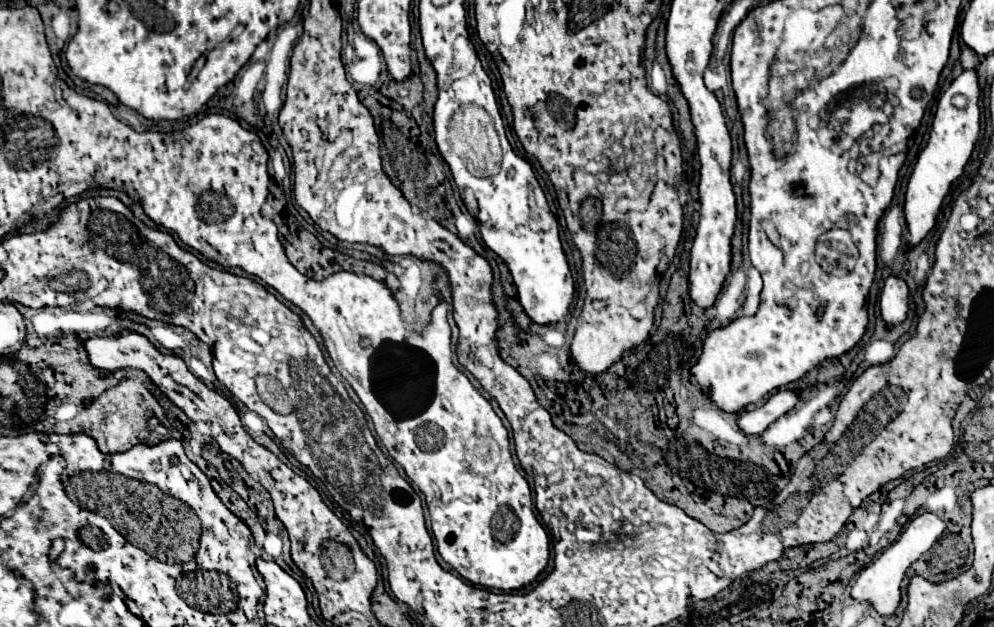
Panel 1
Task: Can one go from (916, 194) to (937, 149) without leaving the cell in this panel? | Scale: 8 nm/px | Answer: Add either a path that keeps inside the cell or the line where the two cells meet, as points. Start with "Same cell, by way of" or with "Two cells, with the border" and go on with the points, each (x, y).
Same cell, by way of (925, 171)

